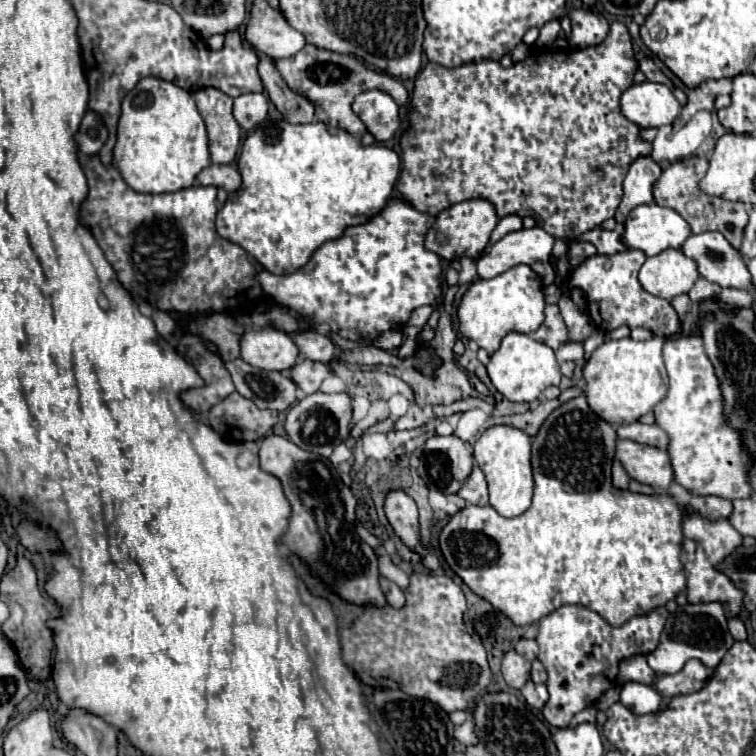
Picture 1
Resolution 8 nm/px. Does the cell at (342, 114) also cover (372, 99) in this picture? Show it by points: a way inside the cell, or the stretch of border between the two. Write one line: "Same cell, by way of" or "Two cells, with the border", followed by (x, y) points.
Two cells, with the border (376, 143), (375, 137), (367, 130), (359, 116), (353, 112), (352, 105), (355, 98), (361, 92), (379, 89), (387, 92), (400, 107)

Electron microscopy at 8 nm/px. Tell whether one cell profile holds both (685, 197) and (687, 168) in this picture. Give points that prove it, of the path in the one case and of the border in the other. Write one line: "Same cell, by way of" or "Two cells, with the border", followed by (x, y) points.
Same cell, by way of (690, 184)

